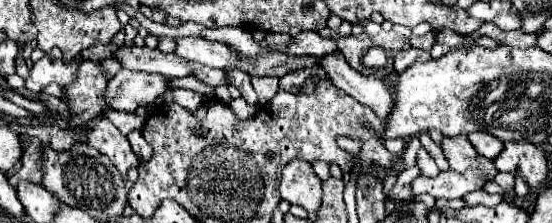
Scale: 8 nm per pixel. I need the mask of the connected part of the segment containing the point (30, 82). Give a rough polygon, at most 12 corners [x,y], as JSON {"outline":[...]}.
{"outline":[[58,50],[30,68],[26,88],[42,92],[52,82],[68,86],[78,60],[64,62]]}

